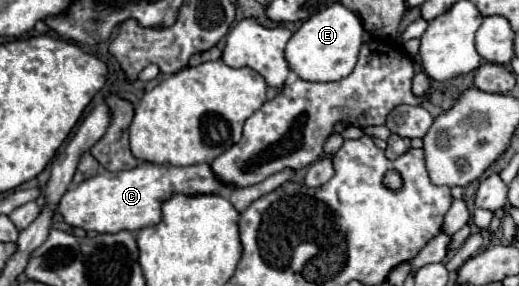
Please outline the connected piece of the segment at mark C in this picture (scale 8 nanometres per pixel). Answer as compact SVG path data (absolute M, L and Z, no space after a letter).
M143 163L131 171L117 171L103 175L95 175L85 179L71 191L67 191L57 203L57 213L69 227L79 227L83 231L97 233L119 233L119 231L139 231L143 227L155 225L161 219L161 205L173 193L197 195L197 193L215 193L219 183L211 179L211 167L191 165L191 167L171 167L171 165L155 165Z

